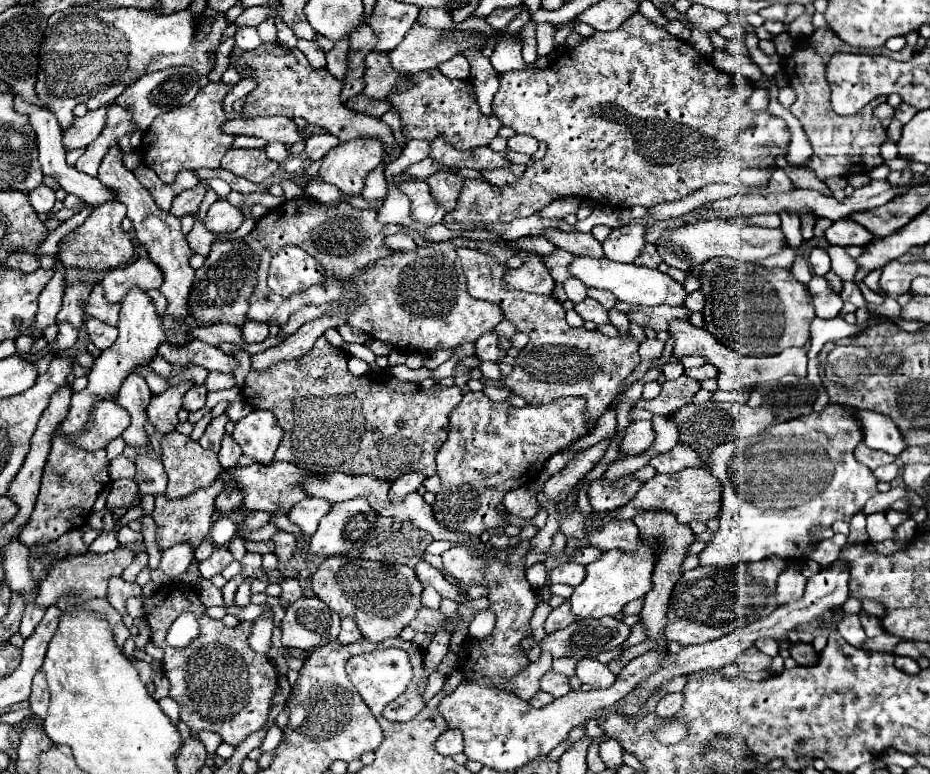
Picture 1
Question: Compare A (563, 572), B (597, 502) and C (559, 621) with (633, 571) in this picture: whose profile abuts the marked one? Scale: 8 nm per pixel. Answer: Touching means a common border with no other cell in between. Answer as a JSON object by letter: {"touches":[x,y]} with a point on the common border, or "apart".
{"A":{"touches":[583,577]},"B":"apart","C":{"touches":[571,610]}}

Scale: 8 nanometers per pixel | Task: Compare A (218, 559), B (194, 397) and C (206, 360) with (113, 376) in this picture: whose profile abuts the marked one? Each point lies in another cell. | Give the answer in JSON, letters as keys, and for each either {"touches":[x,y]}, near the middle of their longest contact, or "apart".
{"A":"apart","B":"apart","C":{"touches":[157,349]}}

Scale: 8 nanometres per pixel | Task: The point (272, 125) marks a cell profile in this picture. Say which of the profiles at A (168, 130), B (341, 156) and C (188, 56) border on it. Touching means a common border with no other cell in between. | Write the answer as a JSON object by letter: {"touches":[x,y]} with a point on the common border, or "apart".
{"A":{"touches":[223,131]},"B":"apart","C":"apart"}

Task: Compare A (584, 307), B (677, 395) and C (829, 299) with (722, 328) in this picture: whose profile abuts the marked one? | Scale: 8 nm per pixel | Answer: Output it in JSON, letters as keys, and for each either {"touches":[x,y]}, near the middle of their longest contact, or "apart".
{"A":"apart","B":"apart","C":{"touches":[812,300]}}

